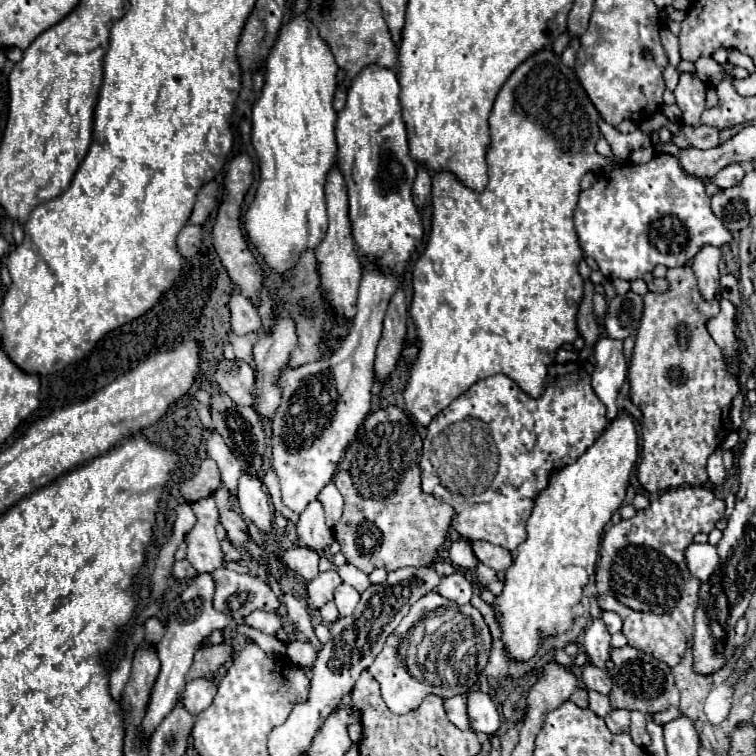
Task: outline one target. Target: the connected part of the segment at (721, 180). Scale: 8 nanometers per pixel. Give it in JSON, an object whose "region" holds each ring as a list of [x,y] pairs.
{"region":[[[732,163],[732,165],[728,165],[726,169],[718,171],[718,173],[710,179],[710,183],[716,185],[716,187],[720,187],[720,189],[728,189],[728,187],[738,185],[744,175],[746,175],[744,167],[742,167],[740,163]]]}

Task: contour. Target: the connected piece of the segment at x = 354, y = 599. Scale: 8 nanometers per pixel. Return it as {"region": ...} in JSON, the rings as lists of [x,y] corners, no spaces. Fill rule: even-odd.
{"region":[[[342,583],[334,591],[334,603],[336,603],[336,607],[338,607],[338,611],[340,611],[342,617],[352,615],[354,609],[356,609],[356,605],[358,605],[358,601],[360,601],[360,593],[352,585]]]}

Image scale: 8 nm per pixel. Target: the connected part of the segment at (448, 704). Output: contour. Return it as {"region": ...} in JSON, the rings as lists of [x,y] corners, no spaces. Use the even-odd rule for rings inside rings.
{"region":[[[456,695],[456,697],[444,699],[444,709],[446,709],[448,719],[450,719],[458,729],[470,729],[470,725],[468,725],[468,715],[466,715],[466,697],[464,697],[464,695]]]}

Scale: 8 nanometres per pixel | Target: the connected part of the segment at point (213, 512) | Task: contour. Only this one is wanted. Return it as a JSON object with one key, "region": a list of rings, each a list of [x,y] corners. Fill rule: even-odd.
{"region":[[[206,497],[192,505],[194,511],[200,511],[200,519],[186,537],[186,559],[198,573],[210,573],[220,567],[230,567],[240,571],[240,563],[226,563],[222,559],[220,541],[216,539],[214,525],[218,523],[218,509],[212,497]]]}

